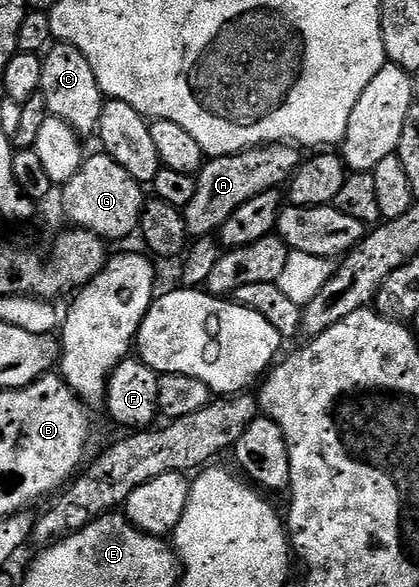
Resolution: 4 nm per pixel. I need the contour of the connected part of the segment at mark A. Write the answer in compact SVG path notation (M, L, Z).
M290 143L264 144L261 148L249 148L232 156L208 159L198 174L197 194L193 194L193 202L182 209L188 237L207 238L218 233L225 218L229 218L237 206L262 192L282 189L294 176L300 163L300 149Z

